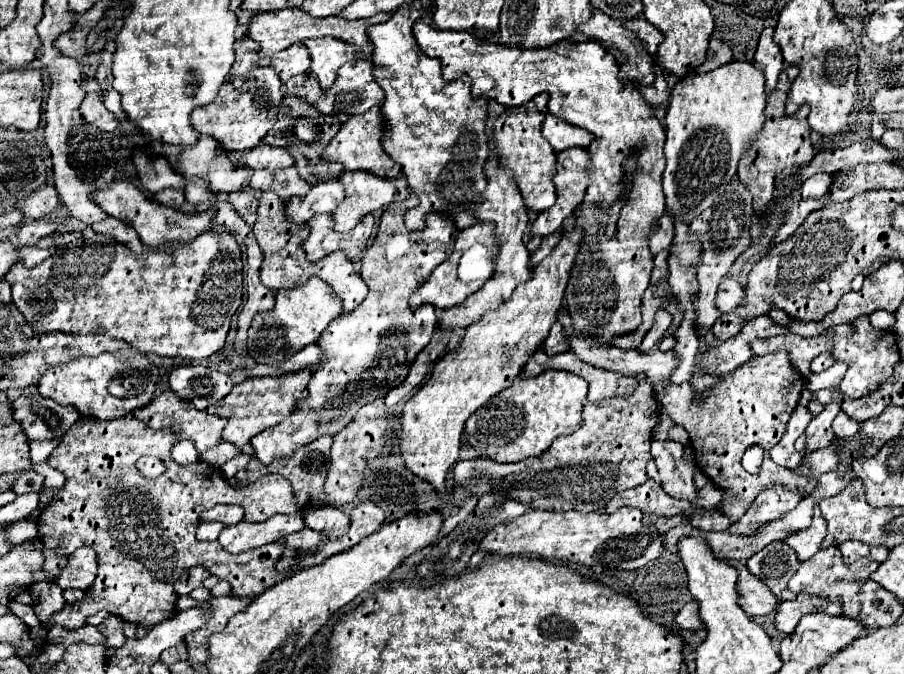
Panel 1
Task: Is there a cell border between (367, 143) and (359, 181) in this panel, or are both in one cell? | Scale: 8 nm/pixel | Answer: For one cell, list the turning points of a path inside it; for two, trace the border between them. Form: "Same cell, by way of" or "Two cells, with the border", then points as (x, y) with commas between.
Two cells, with the border (345, 171), (361, 170), (364, 172), (369, 172), (370, 174), (375, 174), (376, 176), (380, 176), (380, 178), (397, 178), (401, 173)

